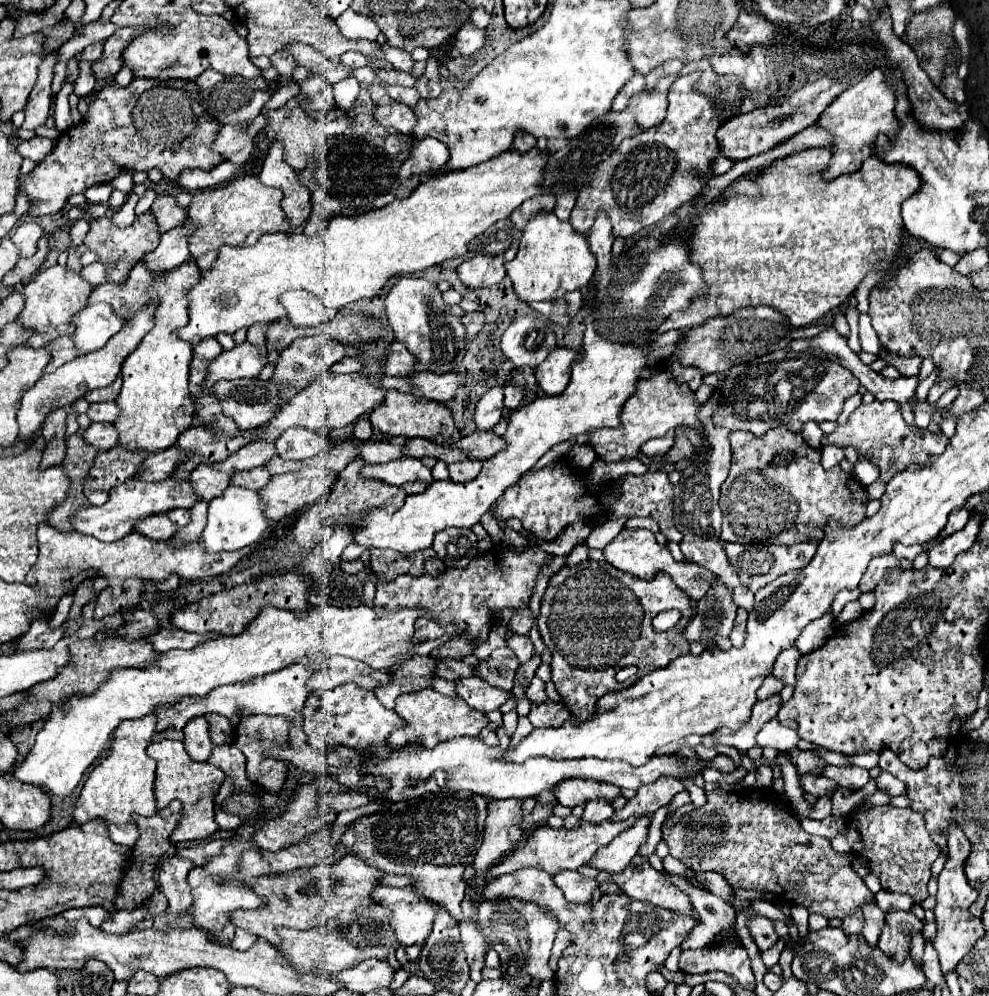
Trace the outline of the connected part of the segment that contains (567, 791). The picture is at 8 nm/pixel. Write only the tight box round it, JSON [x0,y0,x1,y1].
[553,780,621,806]

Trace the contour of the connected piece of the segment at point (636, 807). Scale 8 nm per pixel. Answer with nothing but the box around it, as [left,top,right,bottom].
[613,776,683,820]

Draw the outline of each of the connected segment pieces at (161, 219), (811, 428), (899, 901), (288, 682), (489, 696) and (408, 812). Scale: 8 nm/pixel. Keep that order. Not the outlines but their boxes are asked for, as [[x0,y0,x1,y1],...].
[[151,194,187,234],[801,424,823,448],[874,889,914,913],[155,664,311,738],[455,678,507,712],[347,792,487,980]]

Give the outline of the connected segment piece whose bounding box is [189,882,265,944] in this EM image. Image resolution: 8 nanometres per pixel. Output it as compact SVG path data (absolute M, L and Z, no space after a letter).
M247 882L241 884L199 884L191 888L193 894L193 908L189 908L189 914L193 918L193 924L207 932L209 940L217 944L229 944L235 936L235 926L229 920L229 914L237 908L259 908L265 902L249 888Z

